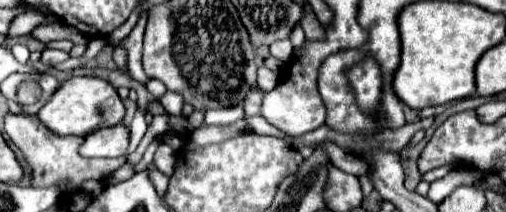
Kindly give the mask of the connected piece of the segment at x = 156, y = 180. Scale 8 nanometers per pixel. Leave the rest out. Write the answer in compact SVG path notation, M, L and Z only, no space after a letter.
M153 162L149 164L147 168L149 170L150 179L152 183L155 184L155 188L157 188L157 192L163 194L165 188L167 188L167 184L169 184L169 178L167 178L165 174L161 174Z

